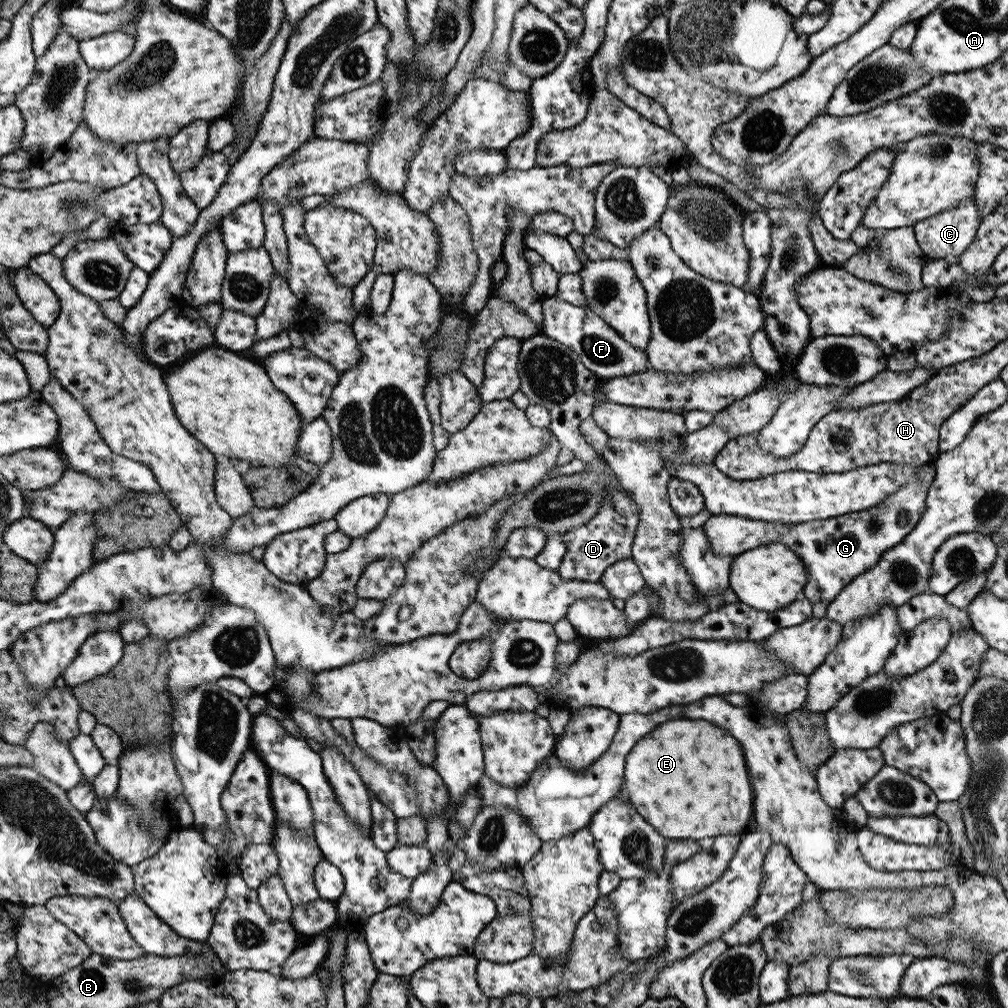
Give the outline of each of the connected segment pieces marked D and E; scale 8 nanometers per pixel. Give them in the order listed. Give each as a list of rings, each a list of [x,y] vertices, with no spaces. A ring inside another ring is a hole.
[[[618,487],[607,490],[602,508],[586,524],[561,534],[566,554],[558,573],[562,578],[598,583],[603,572],[616,561],[631,558],[631,548],[639,523],[640,509],[628,494]]]
[[[668,720],[656,730],[646,734],[636,742],[626,756],[624,786],[629,802],[634,804],[636,812],[668,840],[690,839],[699,841],[706,836],[734,835],[746,831],[750,816],[753,816],[752,786],[748,778],[748,768],[742,756],[742,750],[726,730],[702,722],[702,720]]]

